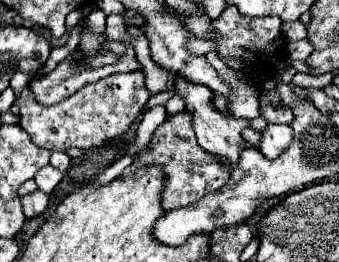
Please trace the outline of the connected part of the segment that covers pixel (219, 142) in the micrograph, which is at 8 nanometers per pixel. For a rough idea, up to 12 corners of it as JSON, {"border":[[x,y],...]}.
{"border":[[173,77],[205,151],[229,159],[243,151],[247,119],[223,115],[205,85]]}

